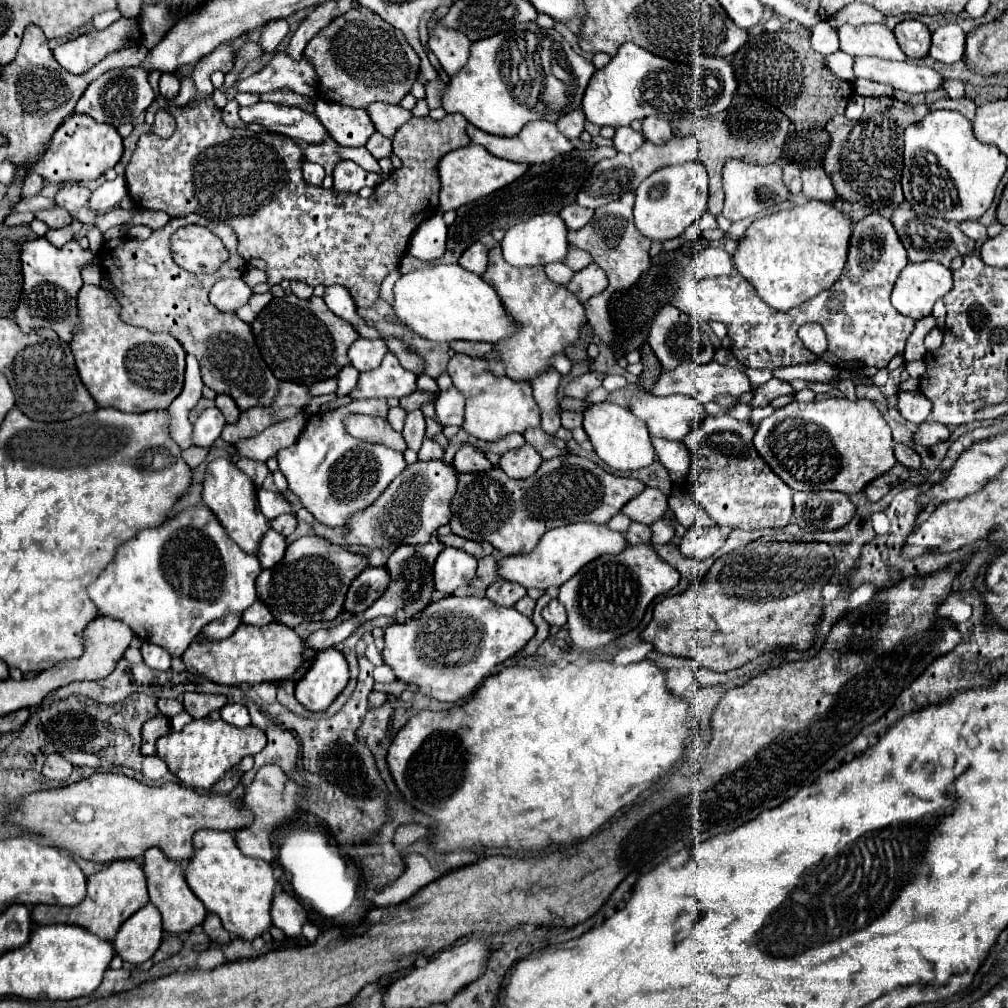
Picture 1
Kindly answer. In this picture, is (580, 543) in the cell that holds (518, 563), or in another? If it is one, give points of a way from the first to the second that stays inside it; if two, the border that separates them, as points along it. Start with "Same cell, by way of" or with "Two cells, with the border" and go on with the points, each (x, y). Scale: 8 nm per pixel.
Same cell, by way of (546, 564), (565, 542)

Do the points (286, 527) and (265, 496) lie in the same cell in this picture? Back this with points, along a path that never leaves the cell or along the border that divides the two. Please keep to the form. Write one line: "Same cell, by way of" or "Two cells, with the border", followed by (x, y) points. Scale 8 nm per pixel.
Two cells, with the border (269, 521), (273, 520), (273, 518), (276, 518), (277, 516), (280, 516), (281, 514), (292, 514), (295, 512)

